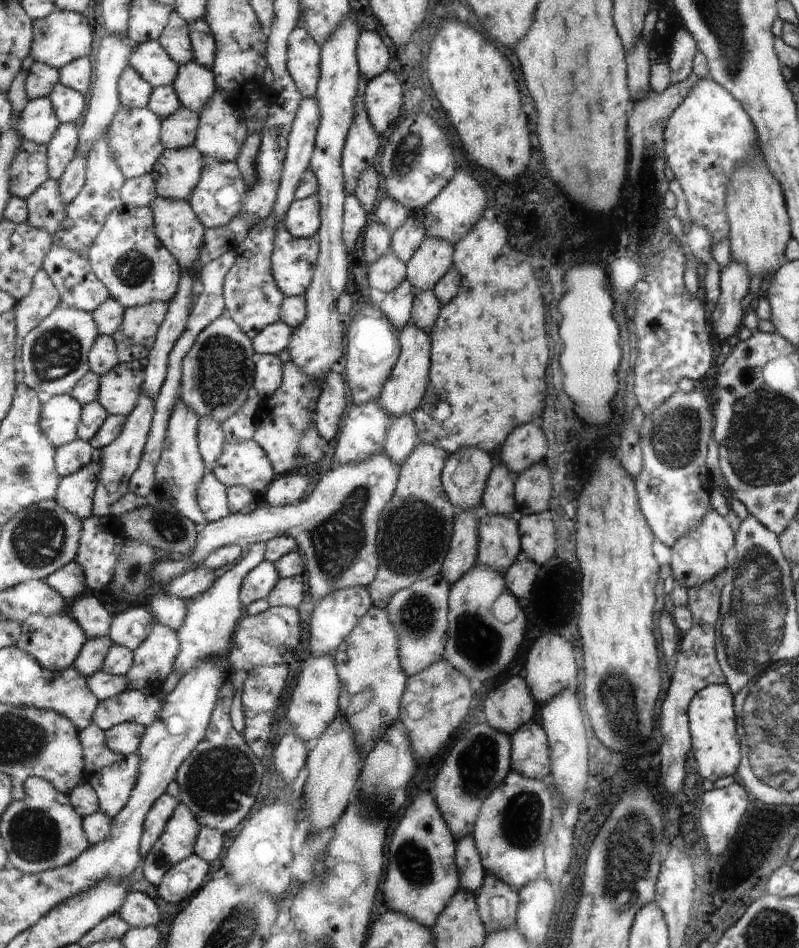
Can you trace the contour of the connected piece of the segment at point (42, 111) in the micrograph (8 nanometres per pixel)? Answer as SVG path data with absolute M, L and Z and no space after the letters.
M45 96L28 103L18 120L18 132L22 142L46 146L54 140L62 123L52 99Z

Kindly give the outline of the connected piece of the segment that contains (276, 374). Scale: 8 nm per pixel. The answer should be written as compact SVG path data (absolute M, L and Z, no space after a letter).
M260 355L256 361L256 395L264 400L275 394L283 383L283 363L278 355Z

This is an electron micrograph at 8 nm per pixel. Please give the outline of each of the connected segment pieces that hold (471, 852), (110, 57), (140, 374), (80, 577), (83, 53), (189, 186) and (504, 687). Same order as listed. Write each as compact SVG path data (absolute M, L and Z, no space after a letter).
M474 835L464 836L457 841L458 853L455 855L455 862L458 865L462 888L477 894L486 881L482 854L479 852Z
M108 35L102 43L98 52L98 69L95 72L95 84L92 87L91 102L84 125L79 130L80 146L78 154L90 156L96 148L94 144L108 132L123 104L121 101L120 83L124 72L131 65L132 54L134 54L135 43L132 38L120 38L120 36Z
M142 362L120 363L102 377L99 401L111 415L129 417L140 402L146 379L147 367Z
M77 560L55 572L47 581L71 604L90 591L84 567Z
M58 10L50 14L48 18L38 19L34 22L34 46L32 48L32 58L35 62L51 64L54 68L64 70L68 64L75 63L76 60L88 57L94 52L92 42L94 42L94 28L90 20L83 13L69 10Z
M197 145L178 150L167 149L152 172L159 196L172 200L191 200L202 182L204 168L204 153Z
M512 676L484 697L483 712L492 728L509 736L534 716L534 697L527 680Z

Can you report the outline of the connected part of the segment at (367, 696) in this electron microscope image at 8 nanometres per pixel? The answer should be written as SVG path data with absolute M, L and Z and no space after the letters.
M372 606L332 656L342 682L339 711L346 714L366 756L387 732L386 728L399 719L403 695L408 684L406 671L402 668L402 658L399 656L398 630L388 609Z

